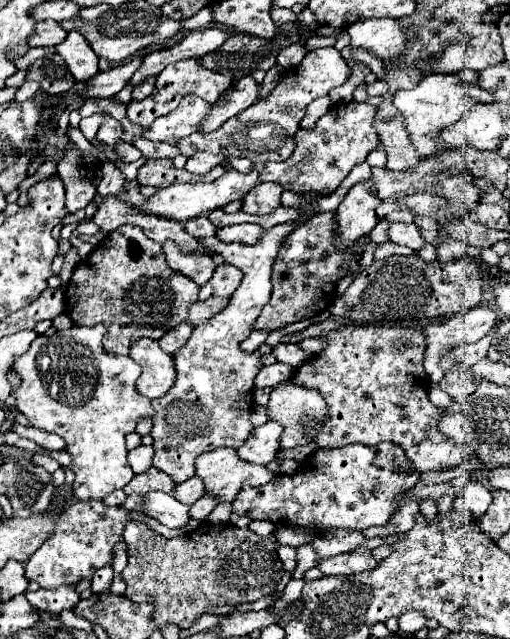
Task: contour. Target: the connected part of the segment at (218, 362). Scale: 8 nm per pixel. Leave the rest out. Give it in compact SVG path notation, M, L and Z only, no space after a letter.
M279 224L271 230L265 230L265 236L253 244L225 244L213 238L197 238L201 246L209 246L223 256L223 260L235 264L243 270L243 280L229 304L209 322L201 322L195 326L187 344L173 356L177 378L171 390L163 396L153 400L153 466L169 474L177 484L185 482L193 476L195 458L203 452L231 446L239 448L249 438L253 424L251 424L251 408L253 408L253 380L259 372L261 358L257 352L243 352L239 344L251 334L255 318L259 316L265 302L271 296L271 266L277 258L277 252L293 230L293 224Z

